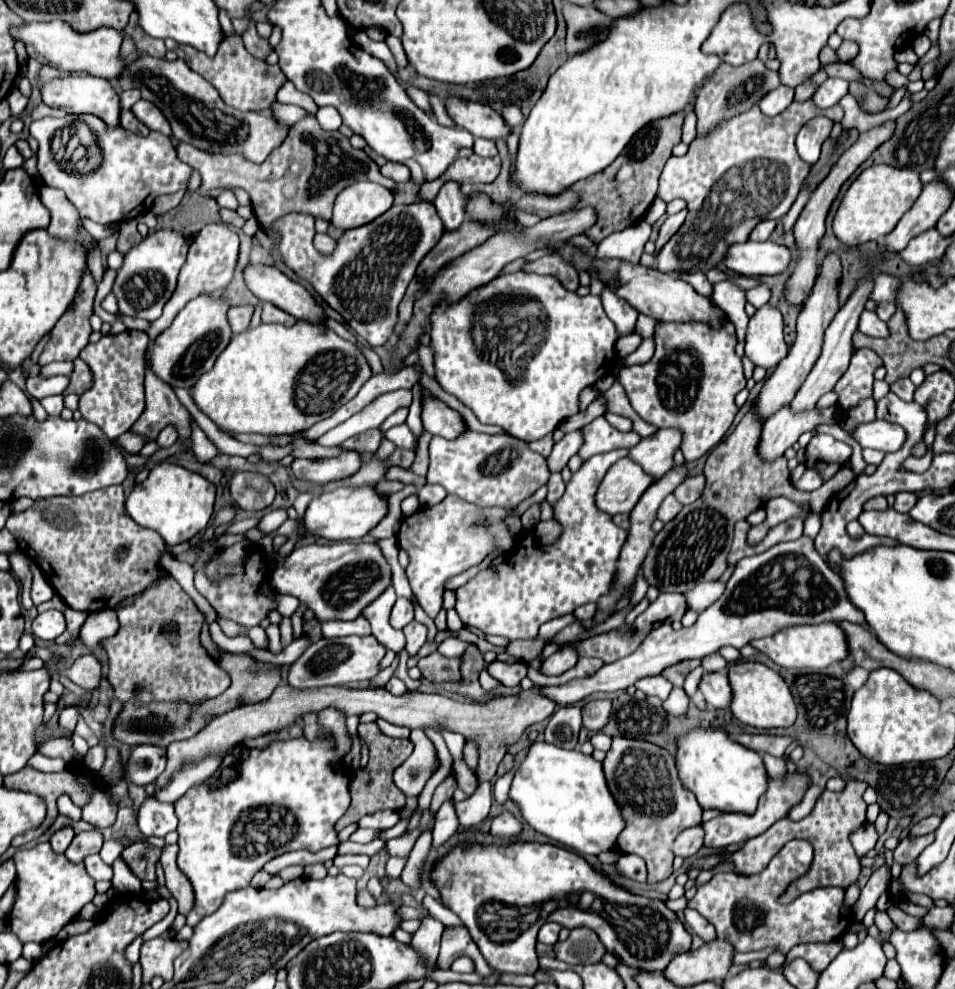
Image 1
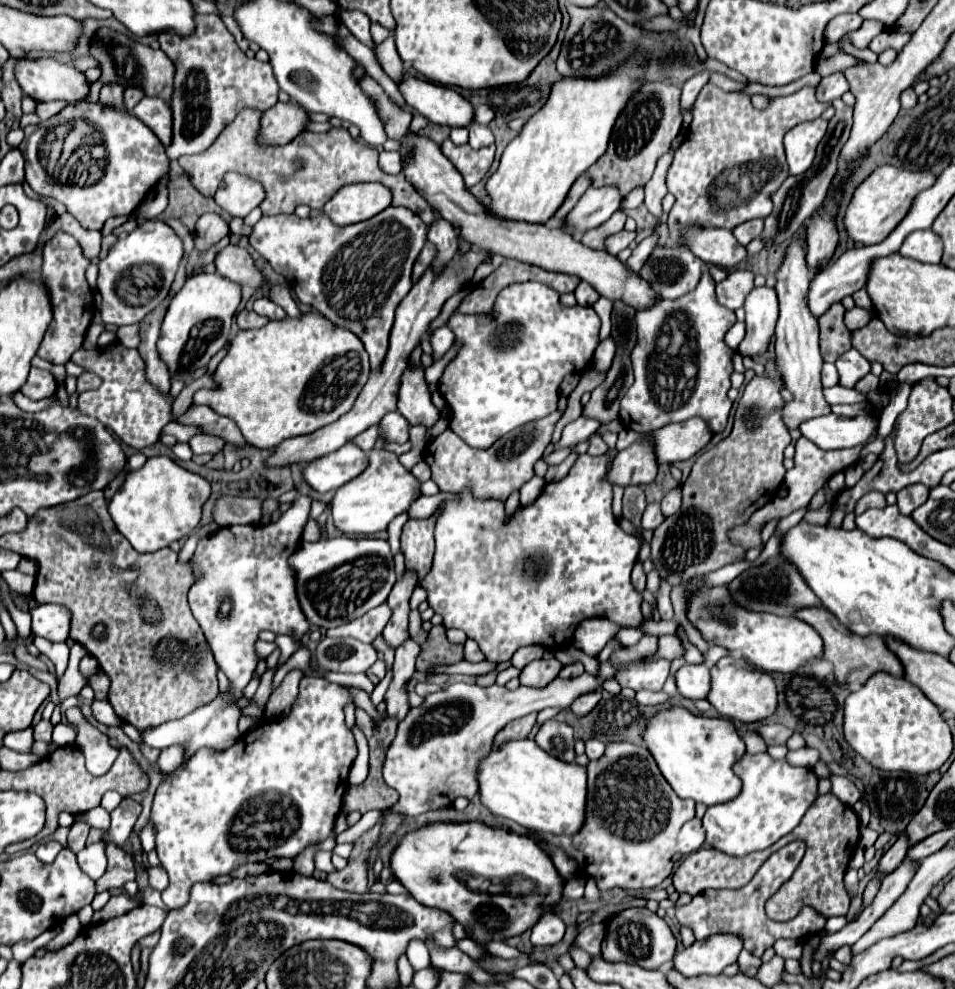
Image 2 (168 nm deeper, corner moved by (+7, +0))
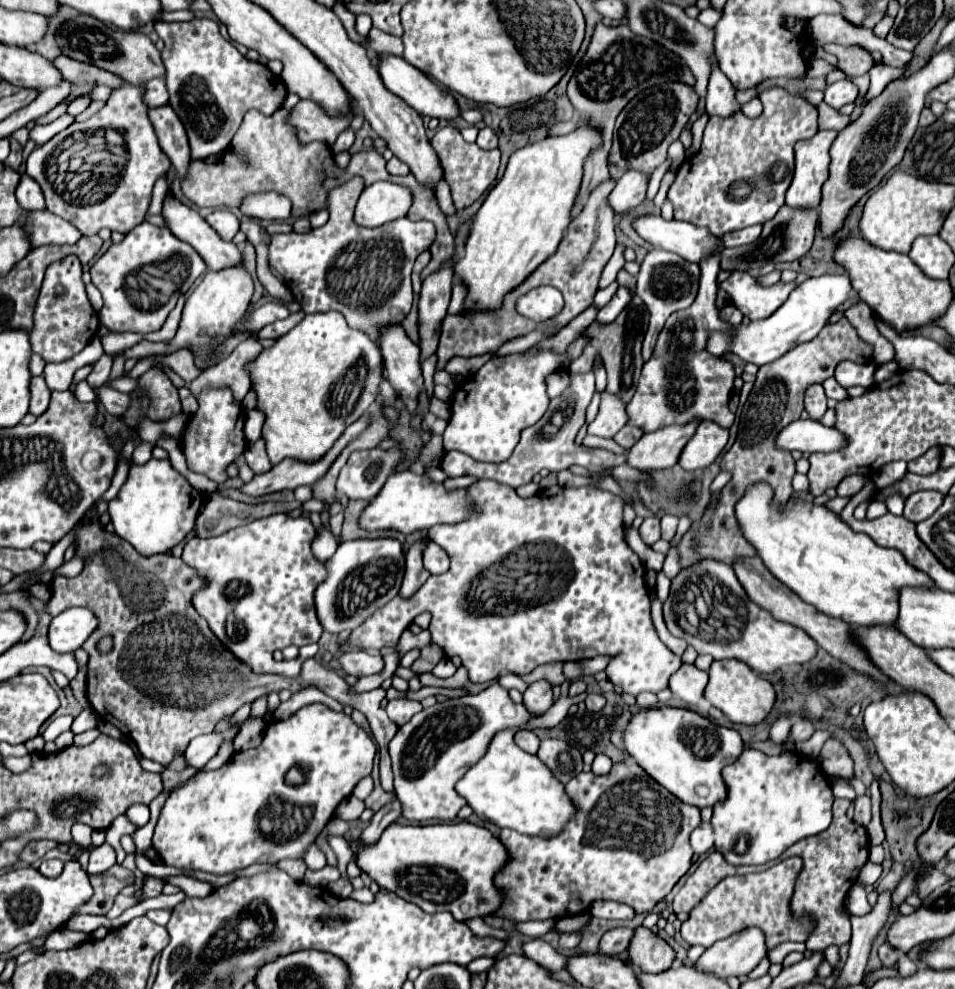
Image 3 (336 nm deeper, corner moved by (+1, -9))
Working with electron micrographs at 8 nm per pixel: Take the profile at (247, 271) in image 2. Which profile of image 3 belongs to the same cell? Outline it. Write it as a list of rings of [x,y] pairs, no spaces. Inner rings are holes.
[[[173,194],[165,196],[163,204],[163,216],[169,224],[169,230],[183,242],[191,244],[201,258],[205,258],[205,264],[209,270],[219,272],[225,268],[241,266],[241,252],[233,242],[225,242],[219,238],[219,234],[191,208],[177,202]]]

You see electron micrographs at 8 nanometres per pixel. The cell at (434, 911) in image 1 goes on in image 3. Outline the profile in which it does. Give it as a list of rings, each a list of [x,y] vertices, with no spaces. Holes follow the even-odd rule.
[[[475,958],[471,964],[467,964],[469,972],[489,972],[495,964],[495,958]]]

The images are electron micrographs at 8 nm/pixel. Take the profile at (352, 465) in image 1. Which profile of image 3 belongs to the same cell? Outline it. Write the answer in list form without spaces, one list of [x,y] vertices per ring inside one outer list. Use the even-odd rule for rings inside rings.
[[[359,450],[351,452],[337,478],[337,494],[351,500],[369,500],[385,484],[387,474],[401,462],[399,450]]]

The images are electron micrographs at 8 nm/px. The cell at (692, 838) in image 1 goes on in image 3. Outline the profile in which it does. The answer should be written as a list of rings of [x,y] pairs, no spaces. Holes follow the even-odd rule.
[[[701,822],[693,832],[691,832],[691,848],[697,856],[705,854],[707,850],[713,848],[713,830],[707,822]]]

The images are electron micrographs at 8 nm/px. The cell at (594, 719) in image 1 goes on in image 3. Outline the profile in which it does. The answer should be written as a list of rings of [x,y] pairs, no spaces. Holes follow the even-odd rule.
[[[589,694],[589,696],[585,698],[585,708],[587,708],[587,712],[597,712],[597,710],[601,710],[603,706],[605,706],[603,694]]]

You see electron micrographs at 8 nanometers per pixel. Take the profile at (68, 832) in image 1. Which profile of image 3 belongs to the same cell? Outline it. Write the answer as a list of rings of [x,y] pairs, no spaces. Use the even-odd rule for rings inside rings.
[[[53,858],[53,860],[43,860],[43,864],[39,866],[39,872],[41,872],[43,876],[59,876],[61,870],[63,870],[63,862],[57,860],[57,858]]]

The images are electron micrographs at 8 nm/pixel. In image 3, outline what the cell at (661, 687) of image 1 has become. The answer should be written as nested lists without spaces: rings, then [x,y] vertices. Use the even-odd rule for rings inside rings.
[[[493,480],[473,482],[465,488],[465,494],[473,504],[467,520],[429,528],[429,538],[449,554],[451,568],[445,574],[431,576],[413,598],[393,598],[385,610],[377,610],[347,640],[341,640],[341,648],[393,648],[413,618],[429,610],[433,614],[429,624],[431,642],[441,644],[449,658],[457,654],[473,682],[495,680],[501,672],[527,674],[547,662],[575,662],[609,654],[613,656],[609,680],[621,686],[625,694],[657,694],[669,686],[669,676],[681,666],[681,658],[659,640],[653,626],[649,590],[643,582],[645,566],[625,542],[625,502],[621,498],[601,490],[597,484],[579,488],[551,486],[537,496],[521,498],[511,486],[501,486]]]

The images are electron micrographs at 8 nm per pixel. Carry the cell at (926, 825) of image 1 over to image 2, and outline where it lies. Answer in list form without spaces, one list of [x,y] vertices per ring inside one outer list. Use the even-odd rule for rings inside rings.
[[[901,835],[897,839],[897,843],[881,857],[881,861],[877,865],[877,875],[889,875],[889,873],[893,873],[903,863],[903,857],[907,853],[907,841],[905,839],[907,837]]]

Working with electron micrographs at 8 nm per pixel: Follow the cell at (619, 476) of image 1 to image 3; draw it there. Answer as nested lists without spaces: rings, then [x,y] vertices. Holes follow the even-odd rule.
[[[691,422],[687,426],[669,426],[653,434],[643,434],[627,452],[627,464],[643,472],[675,466],[683,446],[693,436],[697,424],[699,422]]]

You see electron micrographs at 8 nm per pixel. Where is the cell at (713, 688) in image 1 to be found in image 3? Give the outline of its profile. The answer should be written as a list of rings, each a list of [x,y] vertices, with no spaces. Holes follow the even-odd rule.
[[[683,664],[669,680],[669,690],[679,696],[683,702],[695,706],[703,694],[705,694],[705,688],[707,688],[707,682],[709,682],[709,674],[699,670],[697,666],[691,666],[691,664]]]

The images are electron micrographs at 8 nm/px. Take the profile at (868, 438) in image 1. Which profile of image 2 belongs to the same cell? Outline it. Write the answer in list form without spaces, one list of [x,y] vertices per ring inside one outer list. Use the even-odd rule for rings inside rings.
[[[823,415],[803,421],[799,431],[805,439],[815,443],[821,449],[847,449],[865,443],[875,431],[877,421],[871,415],[857,417],[839,417],[839,415]]]

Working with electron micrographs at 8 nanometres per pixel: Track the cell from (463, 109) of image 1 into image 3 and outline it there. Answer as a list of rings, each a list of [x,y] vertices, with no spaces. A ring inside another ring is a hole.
[[[381,54],[381,62],[379,62],[379,74],[383,78],[383,84],[387,86],[387,90],[391,90],[395,96],[399,96],[401,100],[405,100],[413,110],[417,110],[421,116],[429,116],[429,118],[437,118],[437,120],[455,120],[459,116],[459,106],[455,102],[455,98],[441,90],[437,84],[433,84],[425,74],[421,74],[417,68],[409,66],[409,62],[405,62],[401,56],[393,56],[393,54]]]

